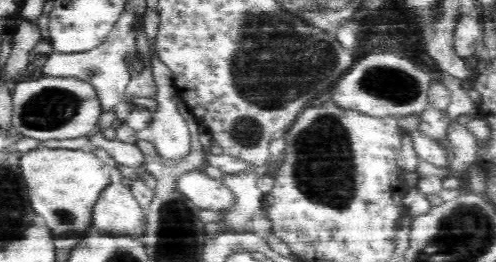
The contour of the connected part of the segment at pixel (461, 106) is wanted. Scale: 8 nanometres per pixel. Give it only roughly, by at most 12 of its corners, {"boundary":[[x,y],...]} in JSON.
{"boundary":[[439,68],[437,77],[449,89],[445,112],[451,121],[476,116],[476,104],[461,81]]}

